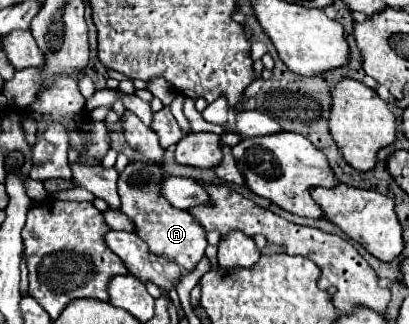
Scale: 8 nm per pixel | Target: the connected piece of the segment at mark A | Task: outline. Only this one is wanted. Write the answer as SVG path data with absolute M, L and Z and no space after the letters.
M129 162L117 180L121 212L131 218L131 222L135 224L135 234L147 242L149 250L153 250L155 254L165 254L167 258L179 262L179 266L185 270L193 270L207 248L205 228L191 216L189 210L177 210L165 200L165 196L161 194L161 182L165 178L167 174L157 162Z

